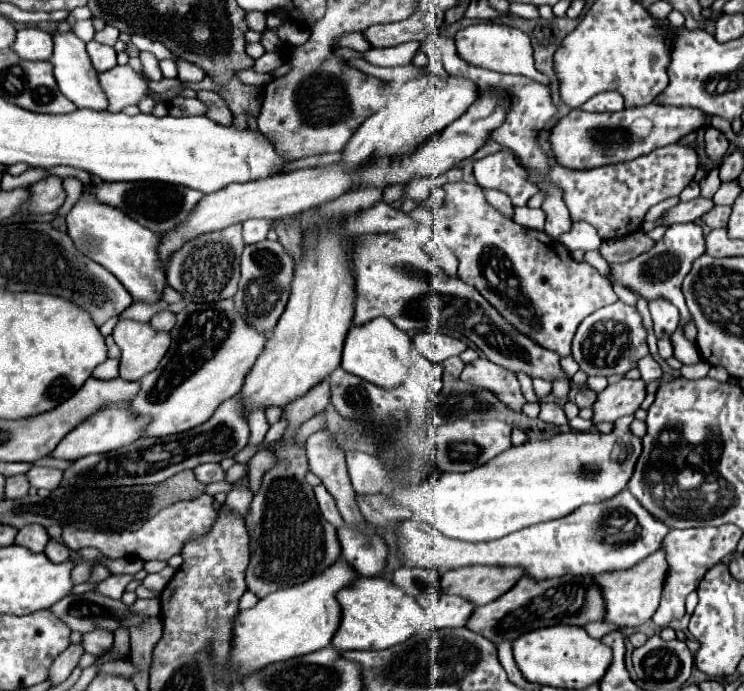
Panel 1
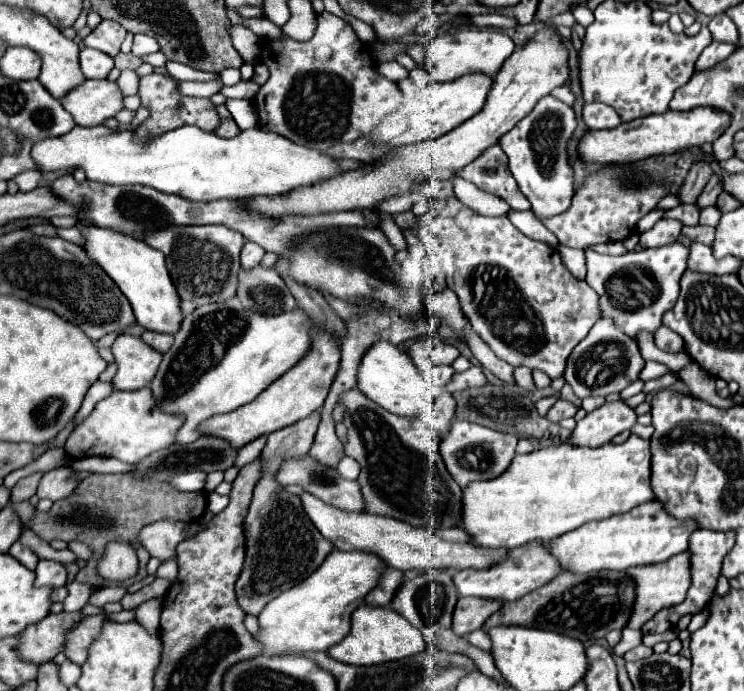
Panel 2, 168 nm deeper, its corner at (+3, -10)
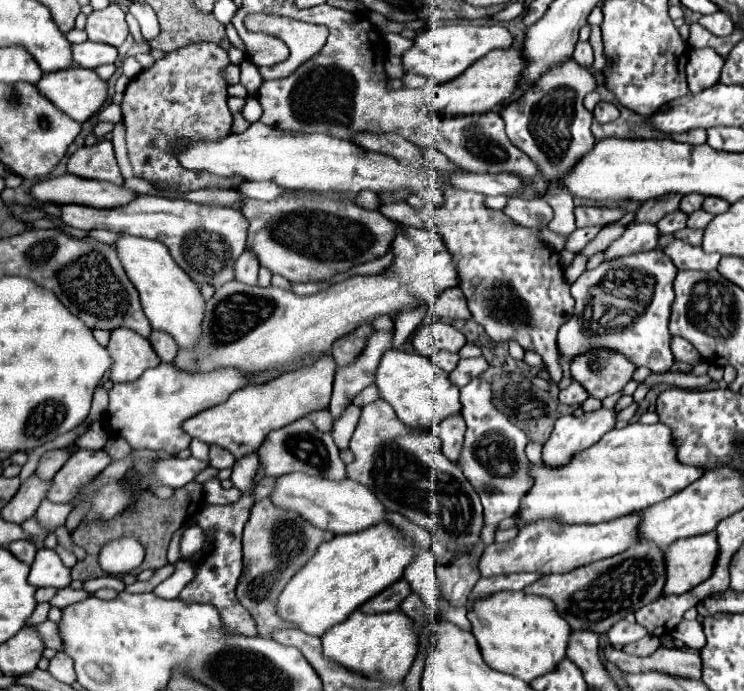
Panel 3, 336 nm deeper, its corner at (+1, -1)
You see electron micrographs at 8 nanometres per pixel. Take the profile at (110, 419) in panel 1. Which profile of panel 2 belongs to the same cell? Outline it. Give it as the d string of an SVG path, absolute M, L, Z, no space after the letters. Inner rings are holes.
M149 386L137 392L113 390L95 406L93 414L81 426L77 426L75 432L71 432L65 442L65 450L75 458L109 456L129 464L137 464L137 460L143 460L145 456L161 448L169 448L169 444L175 444L175 434L183 422L185 420L181 420L181 416L165 414L161 412L161 408L157 408Z

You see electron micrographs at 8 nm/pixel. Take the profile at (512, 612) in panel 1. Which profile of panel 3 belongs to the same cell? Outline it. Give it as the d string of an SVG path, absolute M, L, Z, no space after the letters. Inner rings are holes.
M635 545L627 551L593 561L589 565L577 567L575 571L563 575L541 577L525 589L525 593L549 597L555 603L557 613L571 625L575 631L593 631L607 633L611 625L625 619L631 611L635 613L643 605L655 601L663 587L663 549Z

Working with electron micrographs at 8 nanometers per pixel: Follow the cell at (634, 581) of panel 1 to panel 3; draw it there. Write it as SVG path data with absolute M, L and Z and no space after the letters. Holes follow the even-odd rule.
M715 531L675 541L665 549L665 585L661 597L679 595L699 585L715 565Z

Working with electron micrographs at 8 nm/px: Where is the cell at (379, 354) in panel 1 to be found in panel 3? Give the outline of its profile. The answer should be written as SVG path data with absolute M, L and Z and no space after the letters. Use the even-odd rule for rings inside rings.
M399 349L385 351L375 373L375 385L379 389L379 397L385 399L395 409L397 417L409 427L433 429L441 419L461 409L459 389L449 381L449 375L419 353L405 353Z

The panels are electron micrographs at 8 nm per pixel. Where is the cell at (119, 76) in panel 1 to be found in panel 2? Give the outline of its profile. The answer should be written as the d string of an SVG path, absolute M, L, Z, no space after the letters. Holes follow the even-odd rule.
M85 80L61 98L77 126L99 126L123 108L123 94L115 82Z

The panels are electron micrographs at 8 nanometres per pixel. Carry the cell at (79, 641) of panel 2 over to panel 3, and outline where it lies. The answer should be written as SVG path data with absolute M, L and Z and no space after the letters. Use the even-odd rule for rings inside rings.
M47 619L45 623L37 625L37 631L41 633L45 647L51 647L55 651L63 651L63 637L59 633L59 625L57 623L53 623L53 621Z

